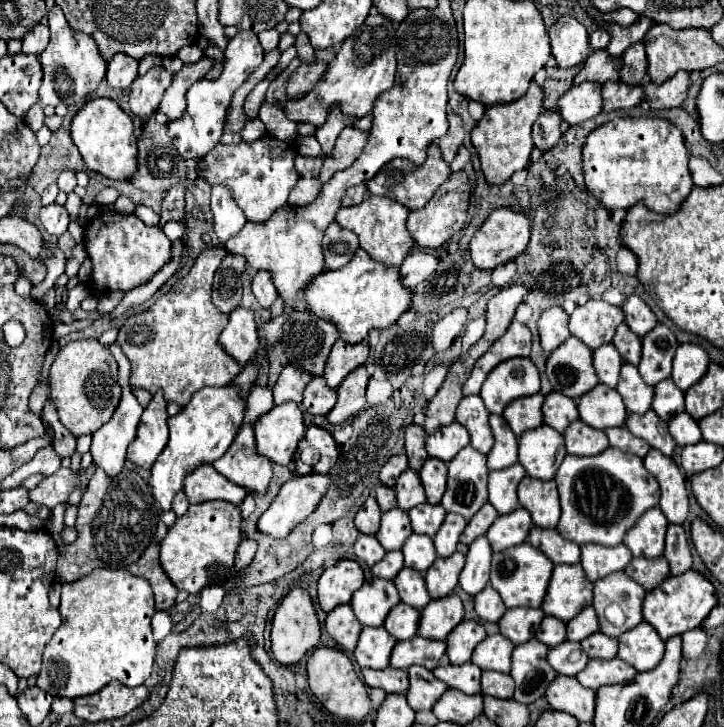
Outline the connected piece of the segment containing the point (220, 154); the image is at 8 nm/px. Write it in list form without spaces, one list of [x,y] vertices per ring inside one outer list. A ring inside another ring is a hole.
[[[260,138],[256,142],[242,142],[238,146],[216,146],[200,160],[198,178],[210,186],[226,184],[246,218],[252,222],[264,222],[278,208],[282,208],[282,204],[286,204],[290,188],[294,188],[298,180],[294,170],[296,155],[294,144],[280,142],[276,138]]]

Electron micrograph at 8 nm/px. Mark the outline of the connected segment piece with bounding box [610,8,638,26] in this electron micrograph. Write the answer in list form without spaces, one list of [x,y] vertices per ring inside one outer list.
[[[624,8],[624,10],[618,10],[618,12],[614,12],[614,18],[610,18],[610,20],[618,22],[620,26],[630,26],[630,24],[632,24],[636,18],[638,18],[636,14],[632,14],[628,8]]]

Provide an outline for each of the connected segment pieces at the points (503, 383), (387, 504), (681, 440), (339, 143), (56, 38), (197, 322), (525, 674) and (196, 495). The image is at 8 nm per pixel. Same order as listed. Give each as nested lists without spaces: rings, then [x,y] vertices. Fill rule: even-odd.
[[[510,358],[498,364],[482,384],[482,400],[492,414],[502,414],[504,408],[522,396],[532,396],[540,390],[540,376],[530,358]]]
[[[382,484],[376,486],[376,500],[378,500],[382,512],[388,512],[388,510],[396,508],[396,492],[388,486],[382,486]]]
[[[682,412],[680,416],[674,416],[668,420],[668,428],[670,428],[670,434],[672,438],[680,444],[680,446],[688,446],[688,444],[698,444],[702,440],[702,434],[700,434],[700,428],[698,428],[698,422]]]
[[[344,128],[336,140],[332,154],[328,158],[324,158],[320,180],[328,182],[334,172],[350,168],[362,154],[366,140],[368,140],[368,132],[362,132],[358,128]]]
[[[58,6],[50,8],[48,12],[48,28],[50,28],[50,44],[40,54],[44,78],[38,102],[42,104],[42,108],[56,106],[58,102],[62,102],[62,96],[66,96],[66,104],[80,104],[98,88],[98,84],[106,76],[106,62],[102,60],[94,44],[94,38],[82,32],[74,32],[70,24],[66,24],[66,18],[62,16],[62,10]]]
[[[206,246],[198,254],[194,266],[188,272],[188,290],[180,290],[178,286],[174,286],[162,298],[158,298],[154,302],[154,306],[150,306],[148,310],[128,316],[128,320],[120,328],[118,344],[122,346],[124,354],[128,356],[130,364],[132,364],[130,386],[144,388],[150,394],[154,394],[158,388],[162,388],[168,402],[186,406],[188,400],[192,398],[192,394],[198,392],[200,388],[228,386],[232,382],[232,378],[240,372],[238,362],[234,358],[230,358],[230,354],[218,342],[220,332],[224,330],[224,326],[228,322],[228,316],[222,316],[222,312],[218,312],[218,308],[214,308],[214,304],[212,304],[212,278],[224,256],[226,256],[226,250],[222,246]]]
[[[536,638],[528,640],[526,644],[518,644],[514,648],[514,654],[512,654],[512,670],[510,670],[510,676],[516,682],[514,700],[524,702],[524,704],[530,704],[530,702],[538,700],[540,696],[544,696],[548,684],[556,678],[556,672],[554,672],[554,668],[550,668],[546,656],[548,656],[548,646],[542,644],[540,640],[536,640]]]
[[[200,466],[190,472],[184,480],[184,492],[190,504],[200,504],[206,500],[228,500],[240,504],[246,496],[246,490],[234,482],[228,482],[214,466]]]

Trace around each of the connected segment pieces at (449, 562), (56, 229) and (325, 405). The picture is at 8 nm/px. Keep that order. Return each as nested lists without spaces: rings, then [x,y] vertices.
[[[454,552],[448,558],[436,558],[434,564],[424,574],[426,588],[432,598],[444,598],[446,594],[452,594],[452,590],[458,584],[458,576],[464,568],[464,556],[460,552]]]
[[[60,204],[42,206],[40,210],[40,222],[48,234],[64,234],[68,230],[68,212]]]
[[[314,376],[304,390],[304,406],[312,414],[328,414],[336,404],[336,390],[328,388],[324,376]]]

